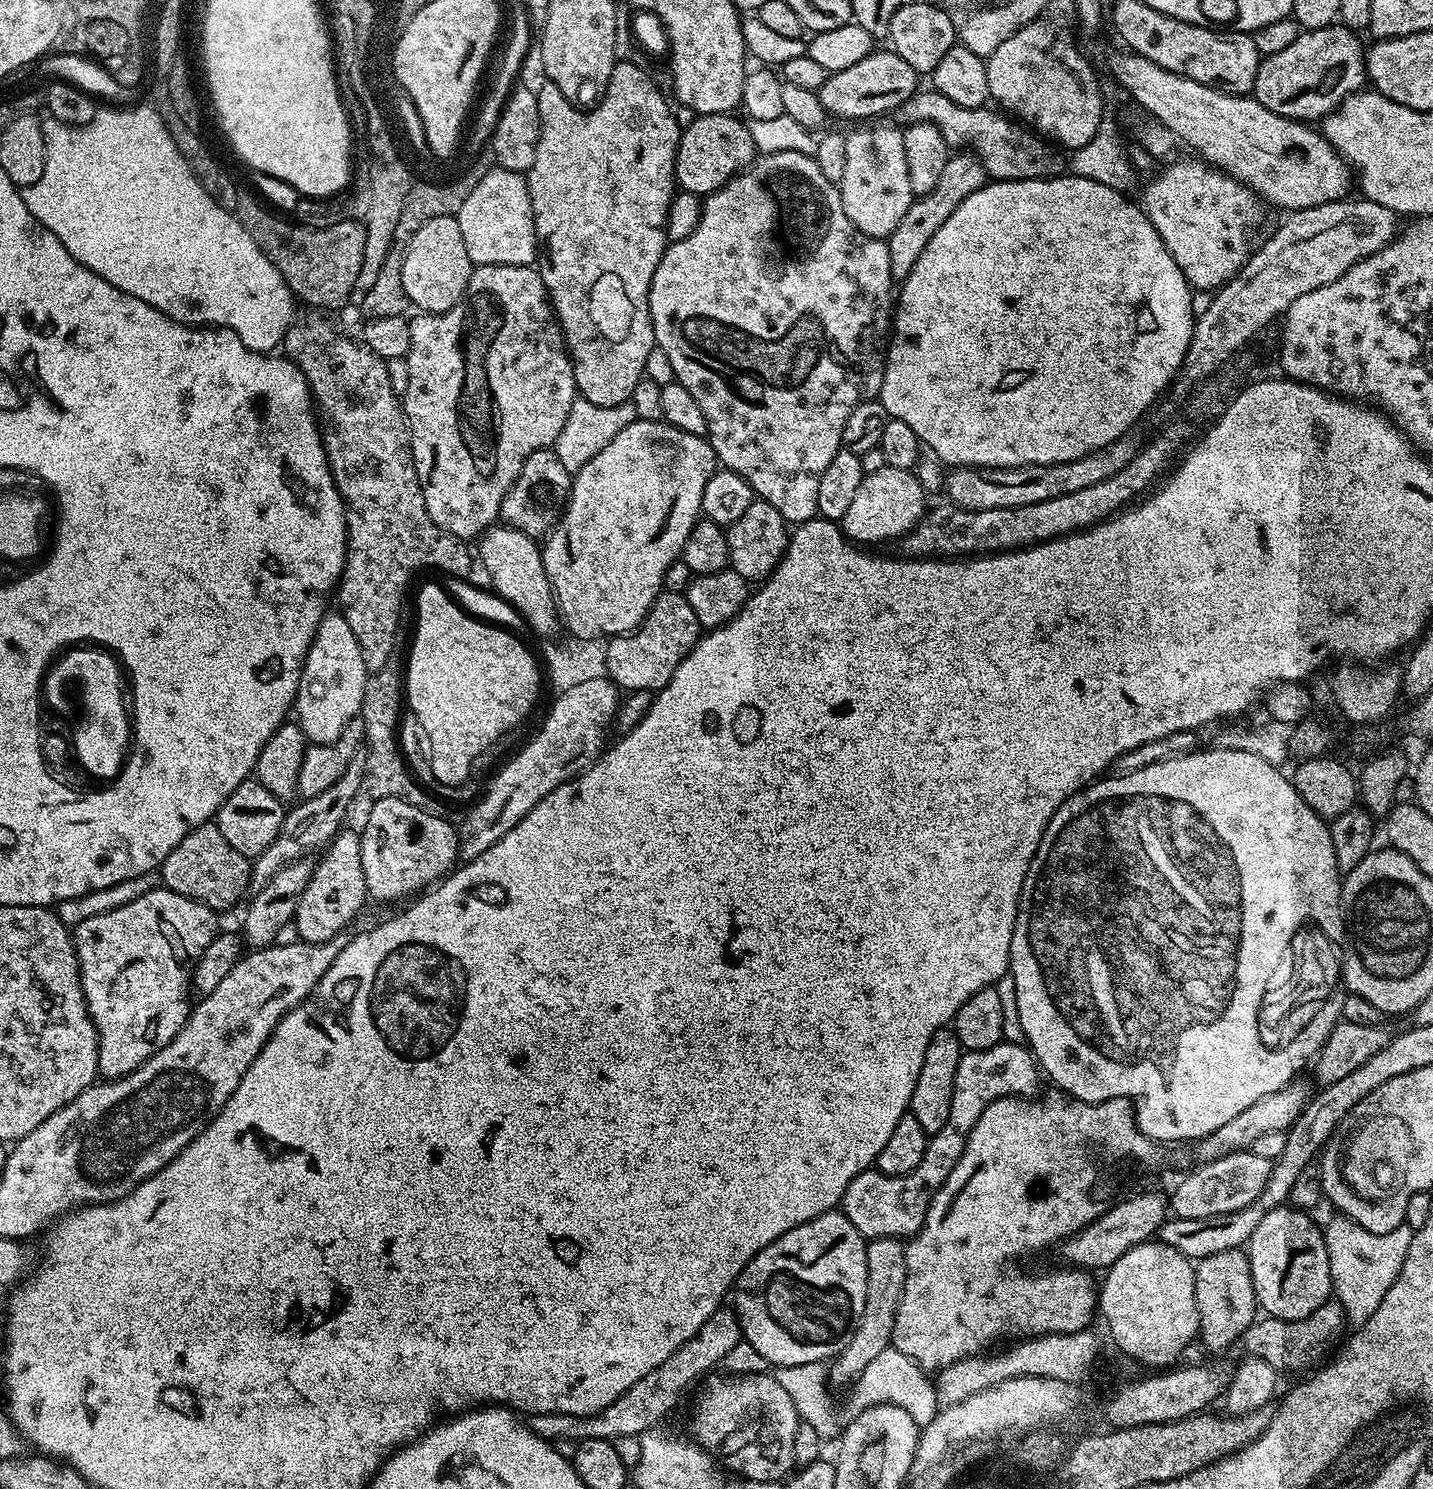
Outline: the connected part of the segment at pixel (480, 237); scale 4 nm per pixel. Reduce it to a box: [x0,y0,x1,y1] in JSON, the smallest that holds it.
[455,166,538,266]

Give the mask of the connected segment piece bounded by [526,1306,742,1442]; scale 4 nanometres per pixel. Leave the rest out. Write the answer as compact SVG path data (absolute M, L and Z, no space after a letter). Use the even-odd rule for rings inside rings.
M722 1306L706 1322L706 1326L702 1326L702 1330L698 1330L698 1334L690 1338L690 1342L686 1342L666 1362L662 1362L658 1370L634 1382L630 1390L623 1392L601 1412L596 1412L593 1416L558 1414L557 1412L528 1416L526 1420L528 1429L538 1434L538 1438L553 1442L561 1442L560 1440L579 1442L588 1440L591 1436L613 1442L638 1438L646 1430L663 1425L665 1423L663 1420L671 1414L672 1407L679 1402L680 1395L695 1380L703 1381L709 1373L719 1369L723 1365L726 1354L730 1354L730 1350L734 1350L734 1346L738 1346L741 1339L740 1319L731 1307ZM711 1368L716 1369L711 1370Z

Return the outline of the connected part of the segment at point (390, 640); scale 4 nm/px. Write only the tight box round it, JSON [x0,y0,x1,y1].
[286,324,474,673]

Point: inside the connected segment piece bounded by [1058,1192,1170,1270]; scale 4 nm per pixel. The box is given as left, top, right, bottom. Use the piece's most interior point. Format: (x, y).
(1136, 1221)

